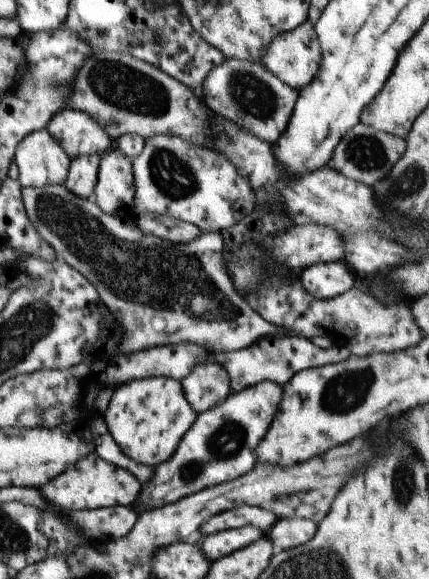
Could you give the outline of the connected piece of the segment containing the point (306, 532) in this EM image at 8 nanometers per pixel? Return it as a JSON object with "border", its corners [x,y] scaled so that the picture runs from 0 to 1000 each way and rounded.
{"border":[[[657,895],[629,912],[622,926],[632,929],[641,953],[653,953],[716,940],[734,926],[739,910],[739,903],[730,898]]]}

